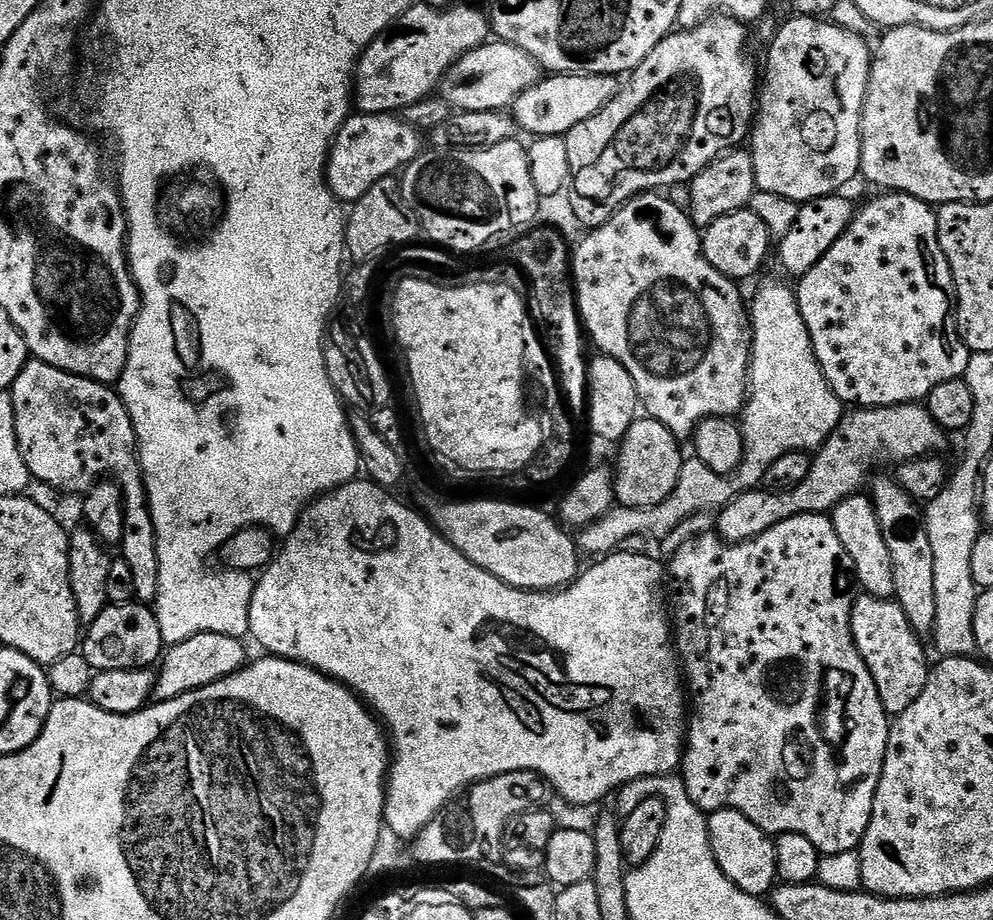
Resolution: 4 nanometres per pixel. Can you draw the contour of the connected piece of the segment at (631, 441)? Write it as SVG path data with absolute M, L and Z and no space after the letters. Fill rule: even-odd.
M651 418L636 419L630 430L626 430L624 439L619 441L618 448L620 453L614 467L614 500L617 505L650 509L670 498L685 457L680 456L681 441L670 434L662 422Z

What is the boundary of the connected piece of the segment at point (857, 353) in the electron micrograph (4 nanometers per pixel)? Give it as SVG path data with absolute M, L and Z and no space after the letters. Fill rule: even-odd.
M880 194L877 200L872 200L864 209L857 211L848 223L848 228L826 250L826 254L806 275L799 277L795 285L796 301L800 307L802 318L806 322L806 330L810 330L810 342L814 346L814 354L822 366L822 374L826 374L826 382L830 390L845 406L861 408L889 408L899 404L915 404L927 401L930 390L942 382L959 380L966 370L969 358L968 348L960 341L956 329L956 287L950 270L950 262L946 262L946 254L942 254L942 246L938 242L938 226L936 225L936 212L933 205L925 200L903 194Z

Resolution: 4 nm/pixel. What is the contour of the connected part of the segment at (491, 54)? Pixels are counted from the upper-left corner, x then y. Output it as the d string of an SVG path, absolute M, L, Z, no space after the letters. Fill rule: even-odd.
M485 42L467 52L448 69L440 81L439 91L444 100L457 113L482 110L511 109L512 104L530 86L542 78L542 69L536 59L516 44Z

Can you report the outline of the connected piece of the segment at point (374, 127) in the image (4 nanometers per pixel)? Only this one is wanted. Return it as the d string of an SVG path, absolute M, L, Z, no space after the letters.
M356 112L349 115L328 152L326 175L330 190L341 205L355 204L358 198L362 198L362 194L366 194L366 190L370 190L370 186L374 186L374 182L382 182L382 178L396 176L407 168L422 151L420 140L421 133L399 115L386 112L378 114Z

